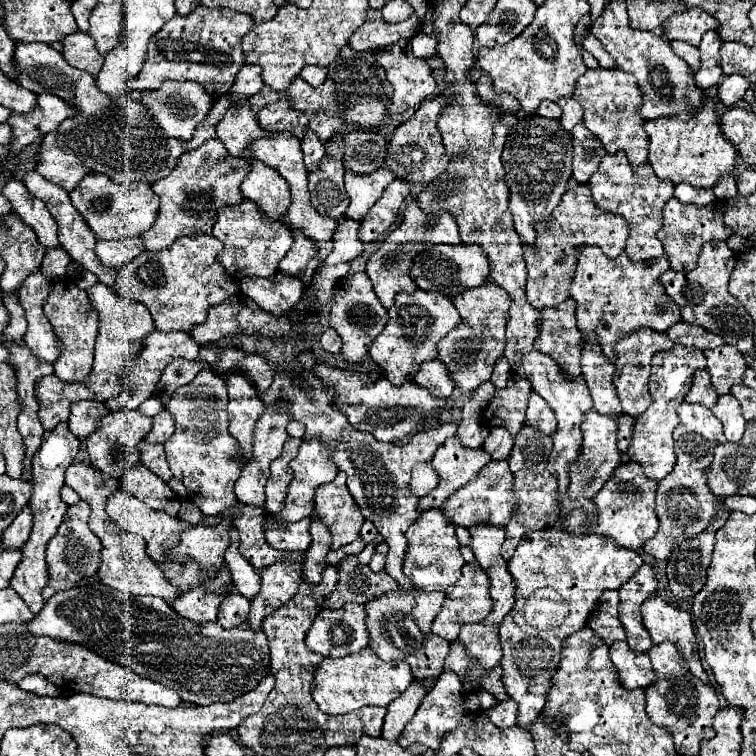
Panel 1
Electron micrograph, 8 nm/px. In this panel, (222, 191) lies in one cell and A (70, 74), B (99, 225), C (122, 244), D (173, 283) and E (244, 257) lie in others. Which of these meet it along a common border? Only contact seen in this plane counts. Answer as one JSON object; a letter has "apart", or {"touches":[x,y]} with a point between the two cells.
{"A":{"touches":[171,170]},"B":{"touches":[157,210]},"C":{"touches":[142,241]},"D":{"touches":[175,239]},"E":{"touches":[222,207]}}

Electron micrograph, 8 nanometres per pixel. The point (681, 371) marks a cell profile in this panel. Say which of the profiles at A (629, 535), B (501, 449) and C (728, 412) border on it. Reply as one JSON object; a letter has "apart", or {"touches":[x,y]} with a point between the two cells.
{"A":{"touches":[643,470]},"B":"apart","C":"apart"}

